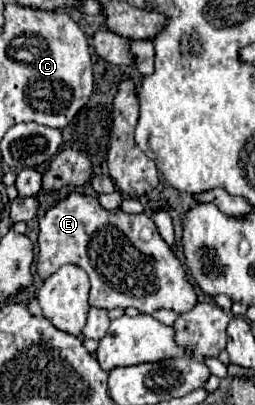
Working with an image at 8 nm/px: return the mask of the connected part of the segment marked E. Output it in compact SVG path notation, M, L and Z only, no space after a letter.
M69 194L39 220L39 278L49 278L63 264L75 264L89 274L89 304L105 310L137 308L143 314L167 308L185 314L199 302L181 262L159 236L147 214L103 210L93 196Z

